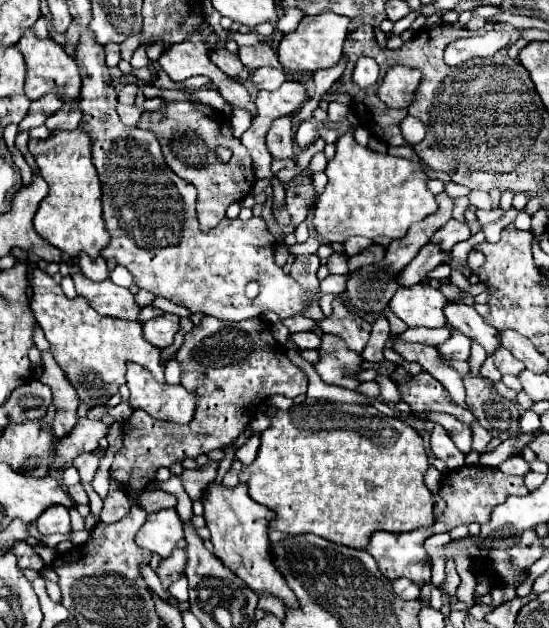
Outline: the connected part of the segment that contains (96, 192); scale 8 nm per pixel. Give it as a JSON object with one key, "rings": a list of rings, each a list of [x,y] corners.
{"rings":[[[78,125],[74,131],[54,129],[48,139],[30,139],[28,151],[36,159],[40,175],[46,179],[50,193],[40,203],[34,229],[40,237],[44,237],[50,245],[68,253],[70,257],[88,255],[96,259],[100,249],[108,243],[108,233],[102,221],[102,205],[100,205],[100,181],[96,167],[92,163],[92,139]]]}

